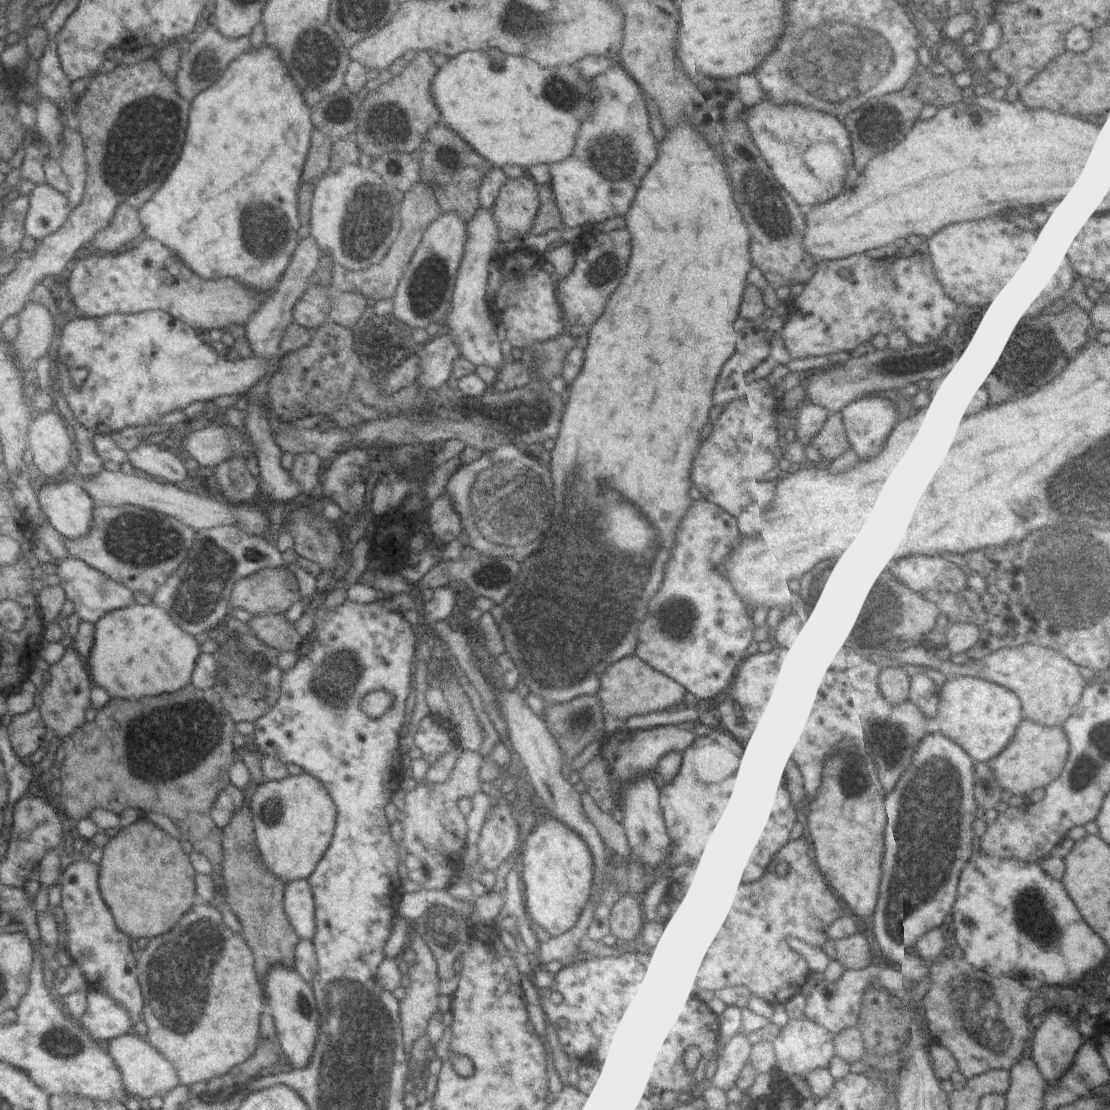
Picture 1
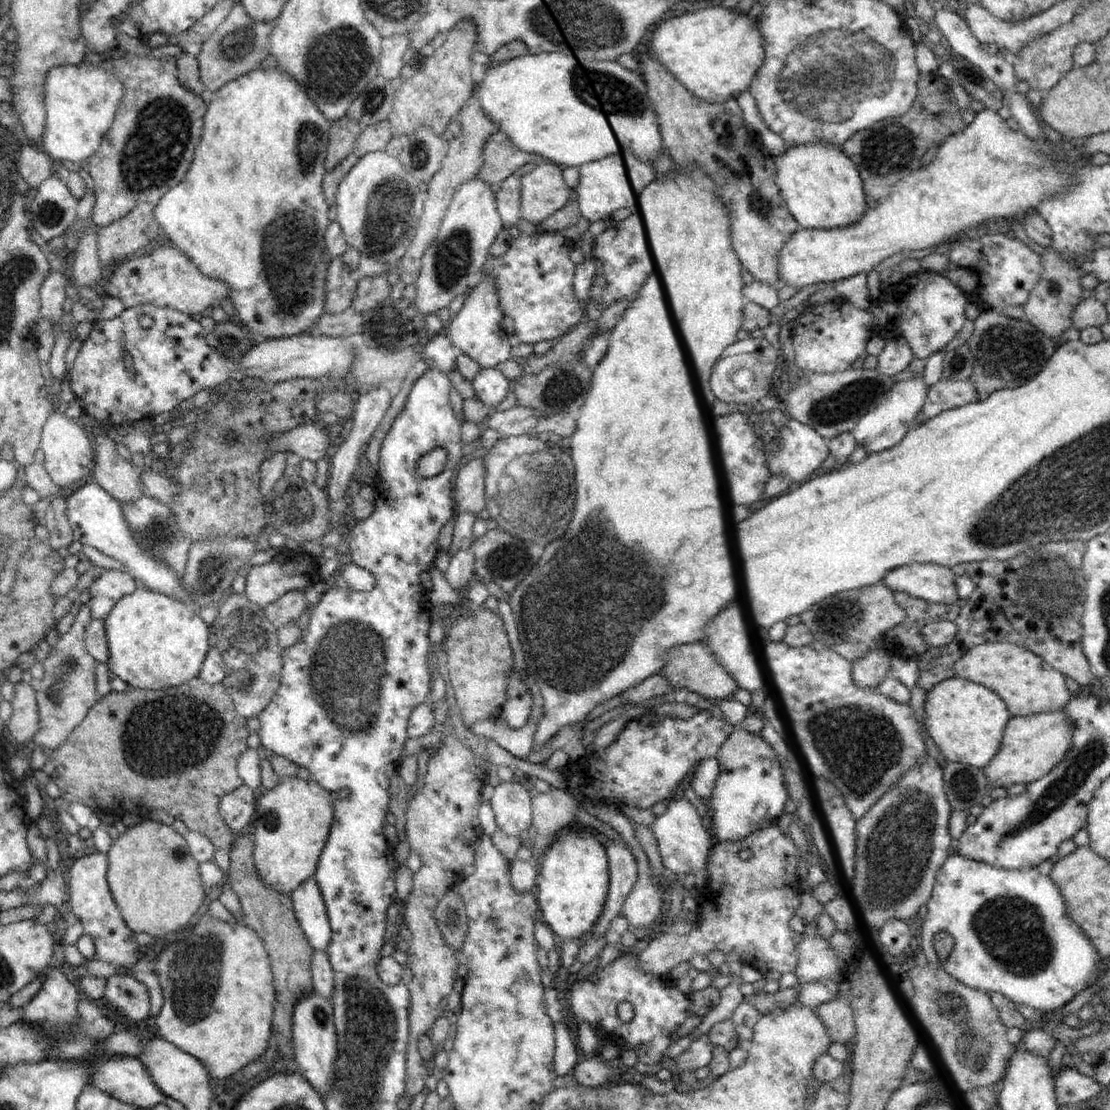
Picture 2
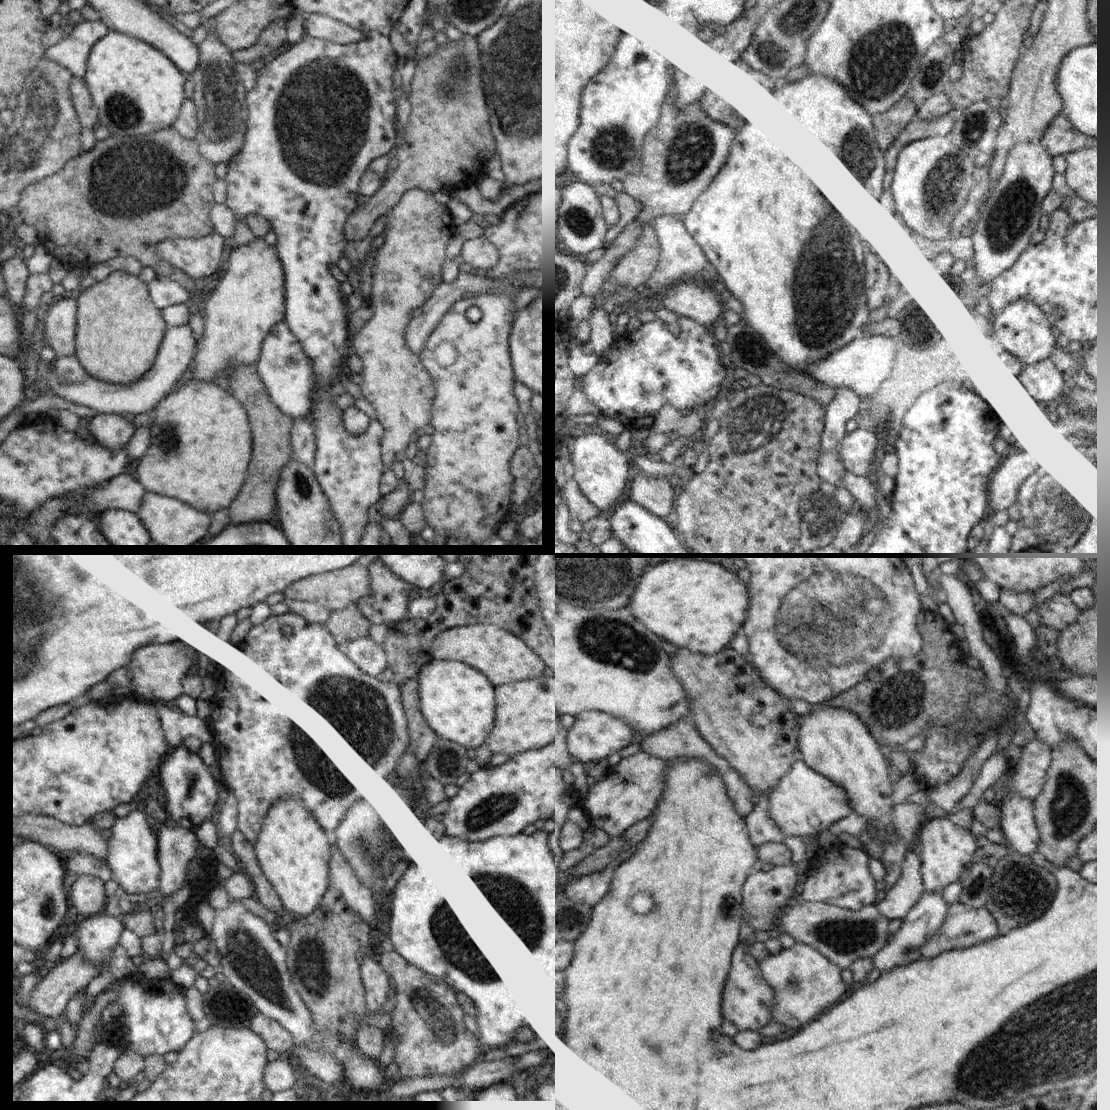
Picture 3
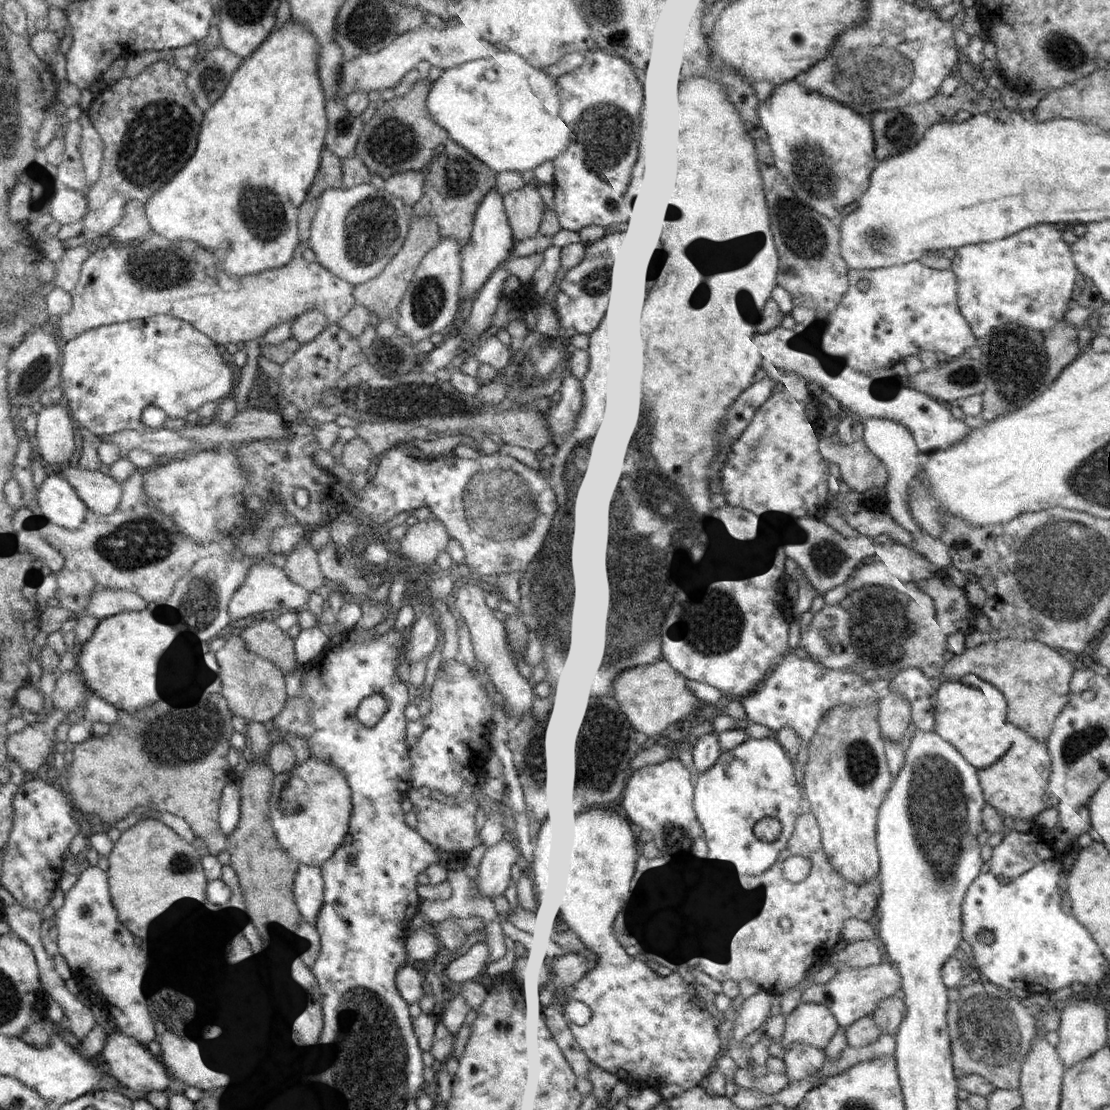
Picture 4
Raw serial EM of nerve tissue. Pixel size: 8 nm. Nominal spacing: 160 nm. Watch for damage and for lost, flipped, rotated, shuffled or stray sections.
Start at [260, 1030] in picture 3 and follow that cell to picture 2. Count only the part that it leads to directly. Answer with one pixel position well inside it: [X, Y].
[837, 1014]

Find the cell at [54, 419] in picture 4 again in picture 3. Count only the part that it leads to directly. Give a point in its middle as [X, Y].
[600, 469]

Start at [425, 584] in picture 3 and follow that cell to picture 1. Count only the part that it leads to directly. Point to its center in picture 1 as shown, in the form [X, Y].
[929, 573]

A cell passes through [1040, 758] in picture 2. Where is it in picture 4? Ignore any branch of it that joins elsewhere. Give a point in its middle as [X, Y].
[1023, 782]

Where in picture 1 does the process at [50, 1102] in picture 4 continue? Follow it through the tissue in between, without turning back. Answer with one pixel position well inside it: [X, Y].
[60, 1057]

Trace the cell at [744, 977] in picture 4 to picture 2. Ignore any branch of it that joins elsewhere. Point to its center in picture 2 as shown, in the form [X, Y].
[752, 891]

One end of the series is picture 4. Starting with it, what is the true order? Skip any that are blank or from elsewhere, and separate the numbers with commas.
4, 1, 2, 3

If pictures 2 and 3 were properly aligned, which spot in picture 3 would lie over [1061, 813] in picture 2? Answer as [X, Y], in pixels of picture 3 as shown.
[537, 789]

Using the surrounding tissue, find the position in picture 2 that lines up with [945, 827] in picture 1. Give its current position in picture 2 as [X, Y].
[918, 835]

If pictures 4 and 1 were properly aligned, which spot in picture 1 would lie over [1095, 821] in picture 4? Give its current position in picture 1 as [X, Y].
[1100, 824]

